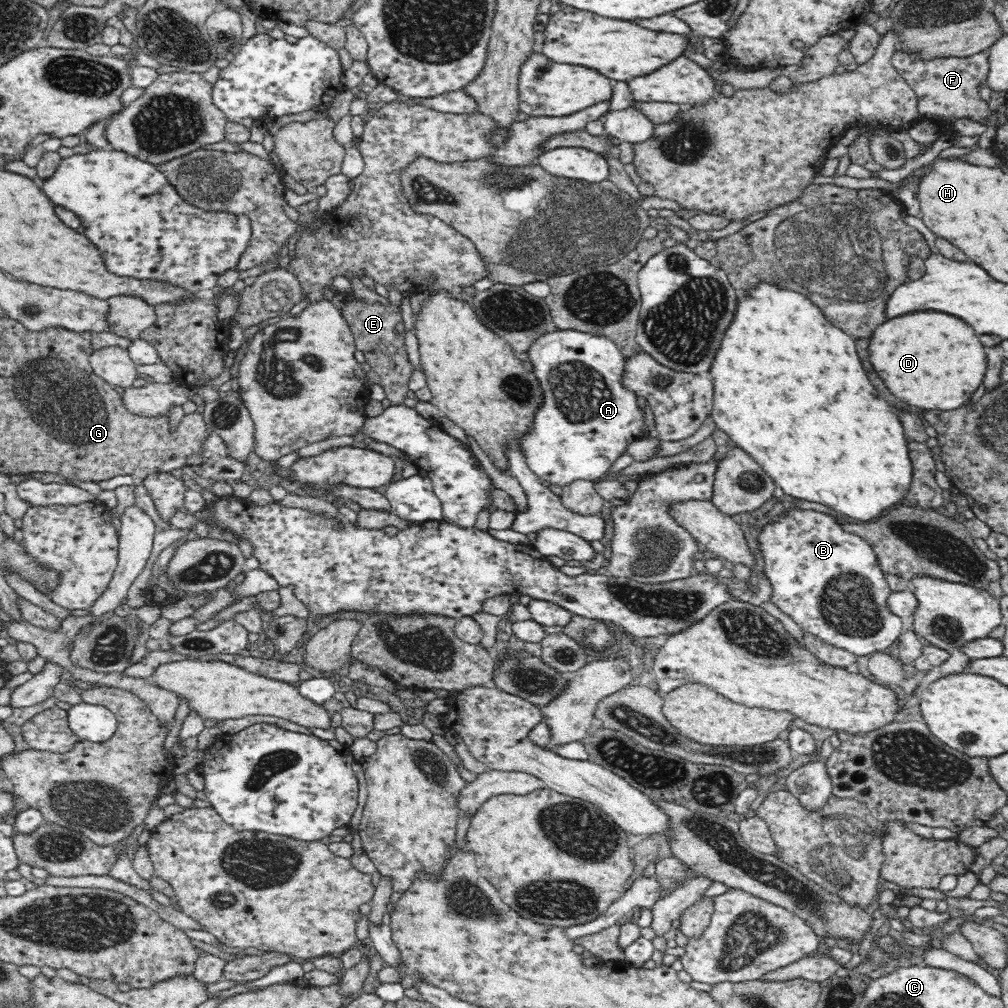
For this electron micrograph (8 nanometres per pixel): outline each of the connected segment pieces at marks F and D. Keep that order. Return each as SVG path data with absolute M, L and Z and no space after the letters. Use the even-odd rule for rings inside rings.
M895 51L892 66L914 89L917 96L917 109L921 117L938 119L938 122L958 120L967 116L980 121L988 116L988 103L978 95L978 84L986 85L988 76L988 54L979 52L972 56L937 58L929 61L916 59L914 55Z
M920 310L920 312L908 312L906 316L886 320L876 328L874 336L870 338L868 354L874 370L880 374L882 382L890 388L894 396L898 396L906 404L928 408L928 410L960 408L964 402L968 402L968 398L980 386L986 374L986 352L978 334L964 320L944 312Z

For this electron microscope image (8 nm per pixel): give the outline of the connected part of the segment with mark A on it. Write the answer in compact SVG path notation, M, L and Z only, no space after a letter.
M556 330L548 332L543 336L540 336L537 340L532 342L532 346L528 349L528 360L532 364L532 374L538 379L540 383L540 389L542 389L542 404L538 404L534 416L532 416L532 424L528 428L528 432L524 432L520 438L518 438L519 448L524 455L526 465L538 475L539 478L548 480L552 485L564 486L573 483L575 480L589 480L597 481L607 477L608 472L611 470L616 458L626 452L626 446L630 442L635 441L638 438L643 438L642 428L644 428L644 414L642 410L638 408L638 402L636 401L636 395L632 391L628 391L622 387L620 383L620 376L624 372L625 356L618 348L614 341L610 341L604 336L593 336L586 332L579 332L576 330Z

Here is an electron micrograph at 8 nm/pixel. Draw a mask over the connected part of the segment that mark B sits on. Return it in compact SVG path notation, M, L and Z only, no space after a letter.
M792 510L780 522L768 522L757 532L762 569L771 582L771 602L797 622L805 632L858 656L883 651L900 638L902 620L888 609L886 600L892 590L878 565L874 549L857 534L846 532L828 513Z

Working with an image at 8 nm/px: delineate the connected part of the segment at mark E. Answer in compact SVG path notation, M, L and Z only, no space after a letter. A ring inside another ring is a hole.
M351 292L344 295L340 310L355 337L356 350L363 353L365 362L381 377L379 384L385 390L386 398L392 405L402 405L409 390L408 379L415 368L408 360L405 337L395 331L396 325L402 322L400 306L390 301L387 304L369 303Z

